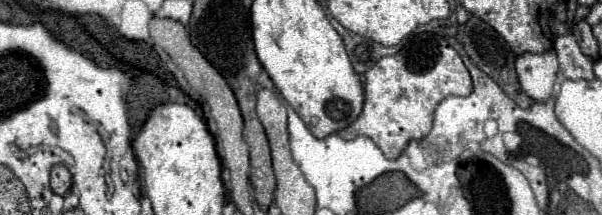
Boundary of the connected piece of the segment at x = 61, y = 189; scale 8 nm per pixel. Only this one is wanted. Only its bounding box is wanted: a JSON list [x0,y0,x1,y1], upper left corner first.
[51,165,71,195]

